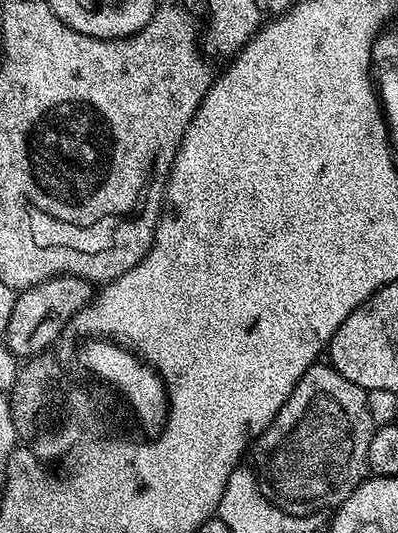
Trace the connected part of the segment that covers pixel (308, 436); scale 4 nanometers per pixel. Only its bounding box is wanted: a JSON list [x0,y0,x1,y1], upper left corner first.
[253,363,377,517]

